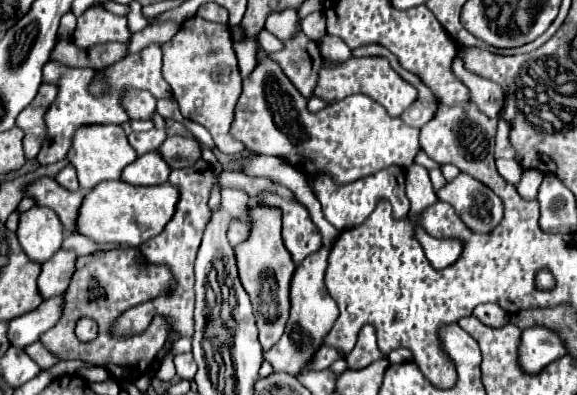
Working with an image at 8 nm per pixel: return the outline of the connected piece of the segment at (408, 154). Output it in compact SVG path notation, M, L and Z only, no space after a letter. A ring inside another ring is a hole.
M270 57L262 59L244 79L232 135L252 153L284 157L306 177L328 171L338 183L356 181L390 165L406 169L412 165L420 149L418 129L406 125L400 117L390 117L386 109L370 97L350 95L342 101L330 103L318 113L310 113L306 99Z

